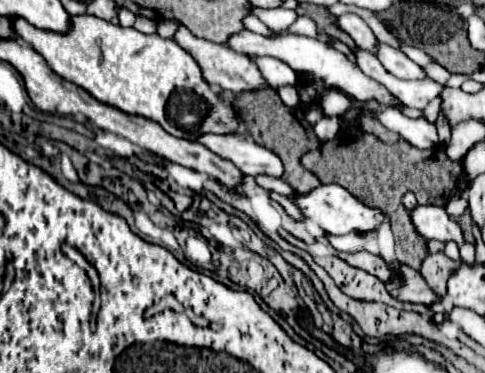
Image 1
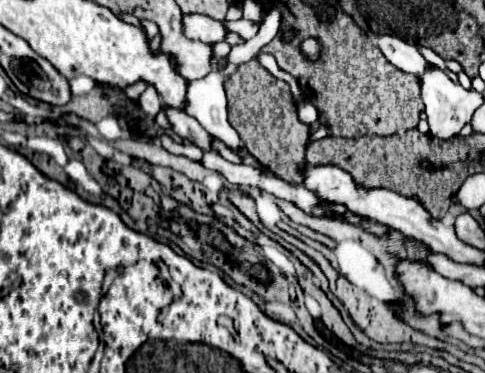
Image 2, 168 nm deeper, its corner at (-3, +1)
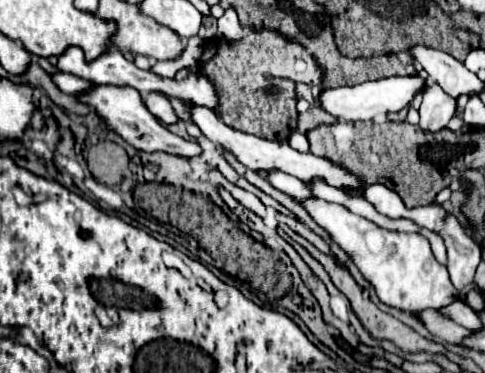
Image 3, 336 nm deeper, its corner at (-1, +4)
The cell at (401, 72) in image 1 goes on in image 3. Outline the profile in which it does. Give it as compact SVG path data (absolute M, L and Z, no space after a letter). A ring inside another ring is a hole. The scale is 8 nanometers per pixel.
M430 83L430 91L424 93L418 113L420 113L418 127L422 131L440 131L456 115L456 101L448 97L442 91L442 87Z

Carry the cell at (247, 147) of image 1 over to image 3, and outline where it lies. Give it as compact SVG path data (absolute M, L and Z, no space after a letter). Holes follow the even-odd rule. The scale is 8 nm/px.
M148 93L148 95L144 97L144 103L146 103L148 111L150 111L156 119L160 119L162 123L176 123L176 121L178 121L178 117L176 117L170 101L166 99L166 95L162 95L162 93Z

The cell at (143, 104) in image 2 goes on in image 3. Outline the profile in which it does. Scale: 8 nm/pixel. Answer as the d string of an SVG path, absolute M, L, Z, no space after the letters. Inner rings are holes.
M56 71L50 75L54 85L64 91L64 93L70 93L70 95L76 95L76 93L82 93L82 91L88 91L92 87L90 81L86 79L78 79L76 75L70 75L70 73L62 73L62 71Z

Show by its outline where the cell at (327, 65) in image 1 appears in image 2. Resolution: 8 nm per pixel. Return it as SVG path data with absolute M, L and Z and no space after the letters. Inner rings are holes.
M186 14L184 16L184 34L188 34L188 38L192 40L218 44L226 40L228 28L222 22L202 16L202 14Z

